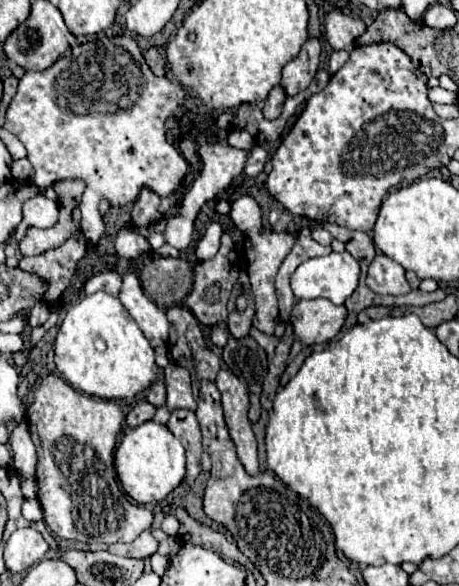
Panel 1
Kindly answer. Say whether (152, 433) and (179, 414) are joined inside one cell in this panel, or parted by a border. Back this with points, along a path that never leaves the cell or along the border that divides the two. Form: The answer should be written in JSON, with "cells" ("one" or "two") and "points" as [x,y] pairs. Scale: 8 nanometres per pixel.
{"cells":"two","points":[[167,425],[168,429],[170,429],[170,431],[181,441],[181,444],[184,446],[185,449],[186,474],[183,483]]}

